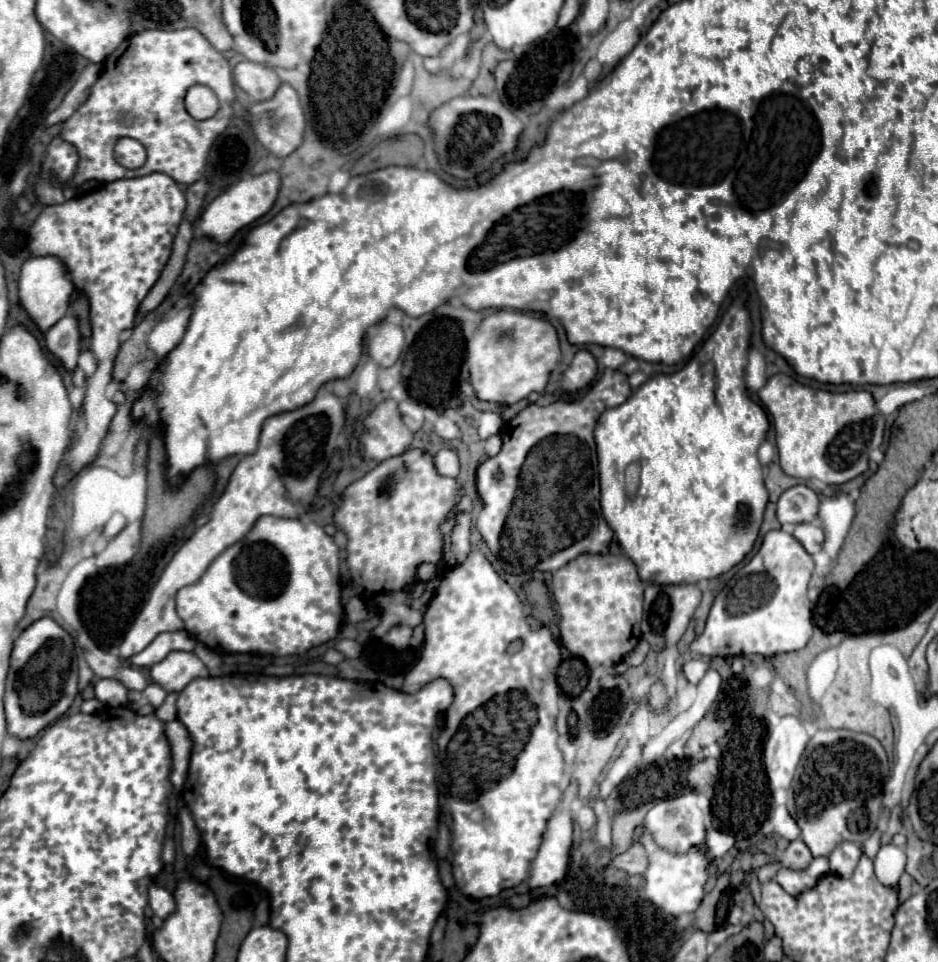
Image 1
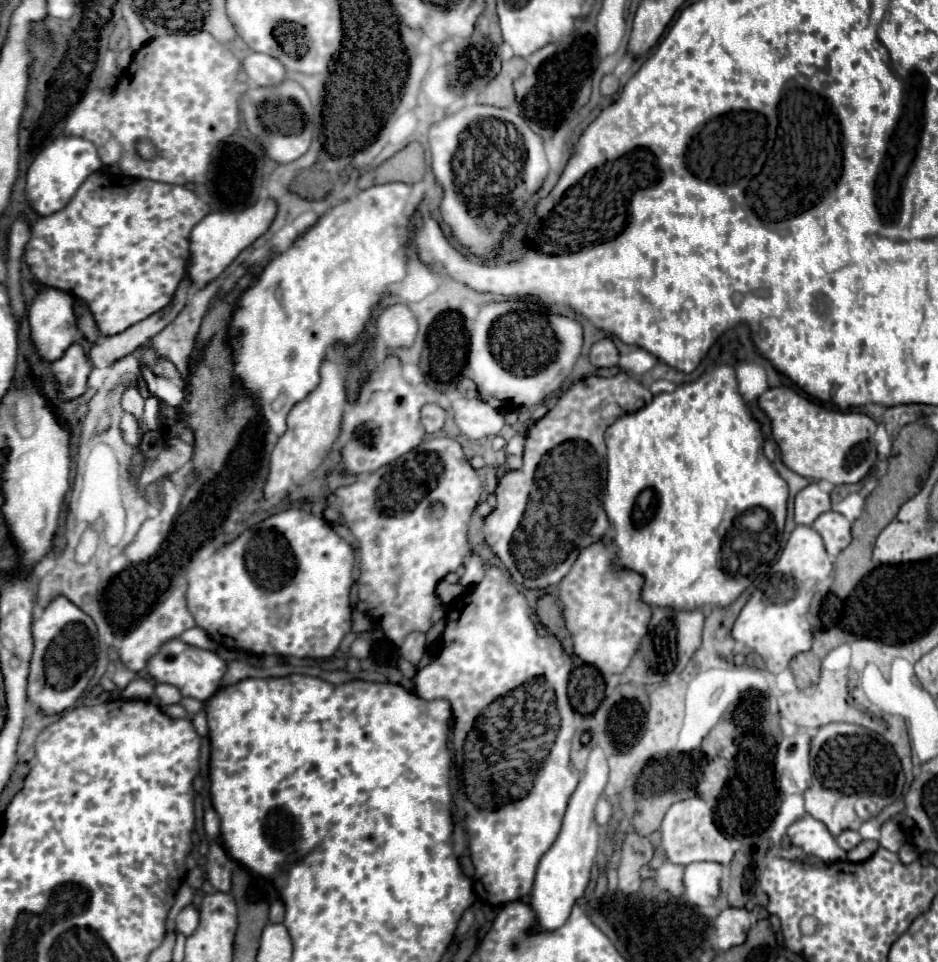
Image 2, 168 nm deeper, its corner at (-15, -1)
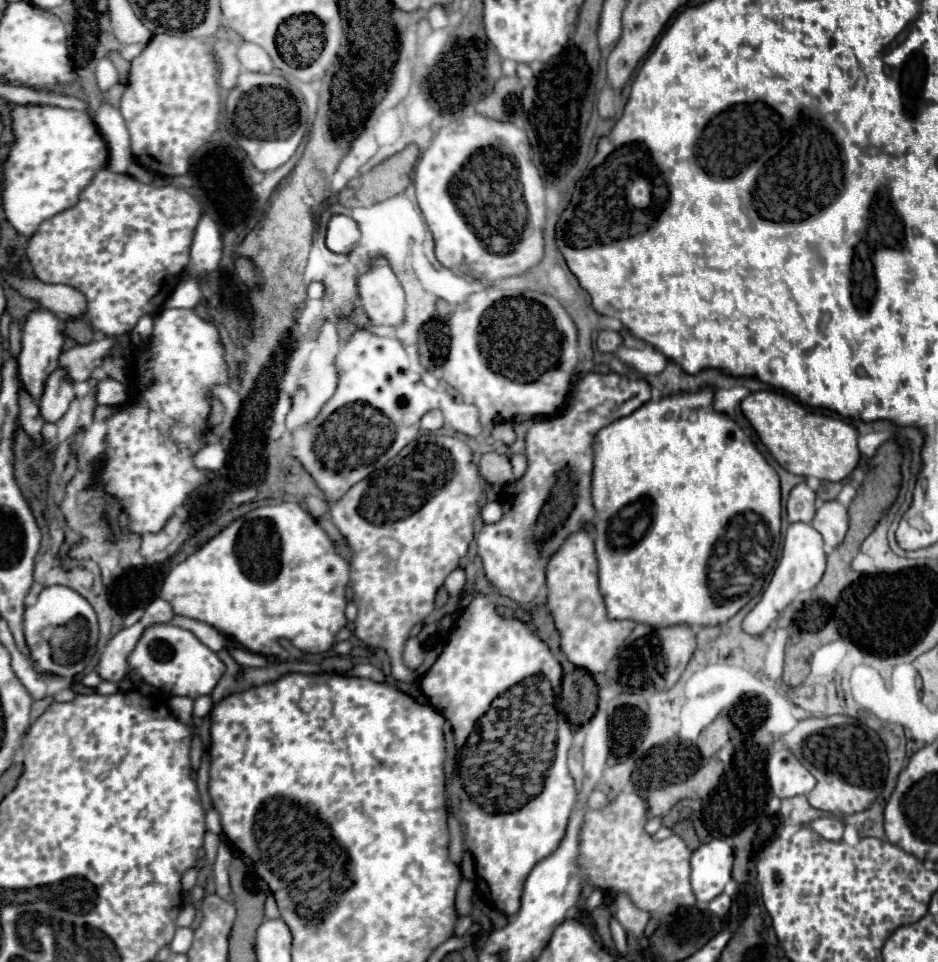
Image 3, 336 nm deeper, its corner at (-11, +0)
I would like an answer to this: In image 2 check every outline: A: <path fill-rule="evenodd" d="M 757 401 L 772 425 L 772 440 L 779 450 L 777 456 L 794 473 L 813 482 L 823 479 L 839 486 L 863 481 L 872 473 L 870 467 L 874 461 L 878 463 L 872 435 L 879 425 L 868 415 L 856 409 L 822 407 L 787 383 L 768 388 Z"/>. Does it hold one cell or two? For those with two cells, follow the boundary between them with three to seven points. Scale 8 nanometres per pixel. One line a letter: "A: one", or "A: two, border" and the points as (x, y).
A: one

